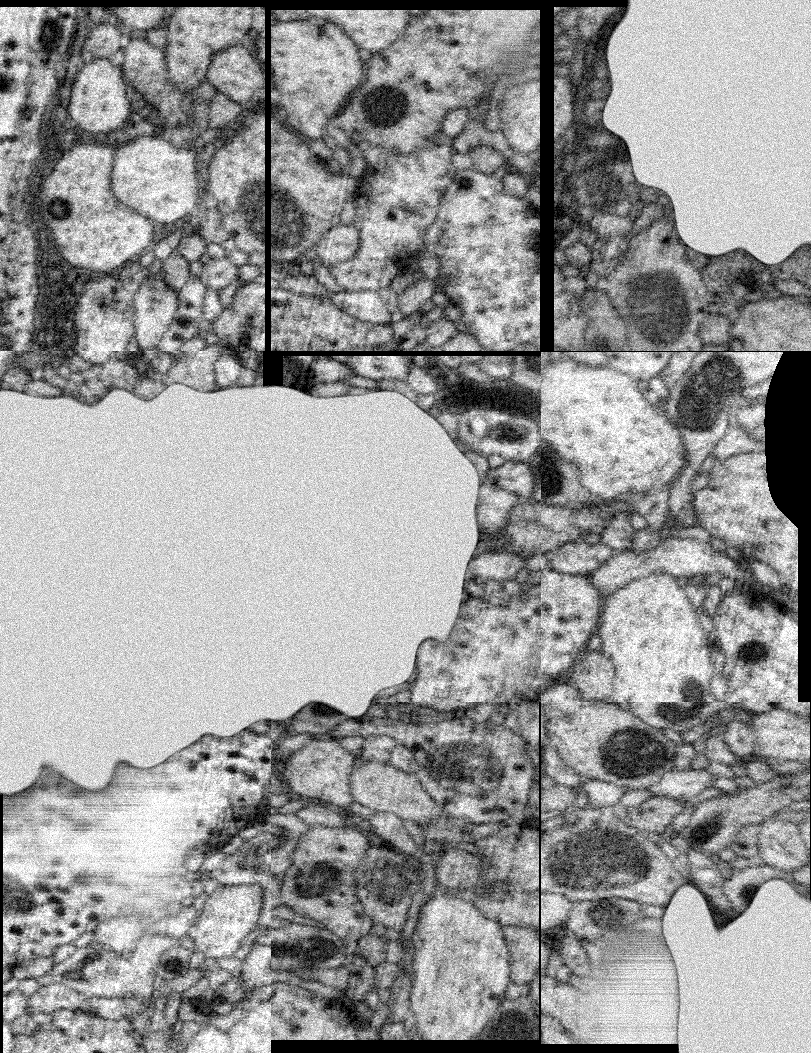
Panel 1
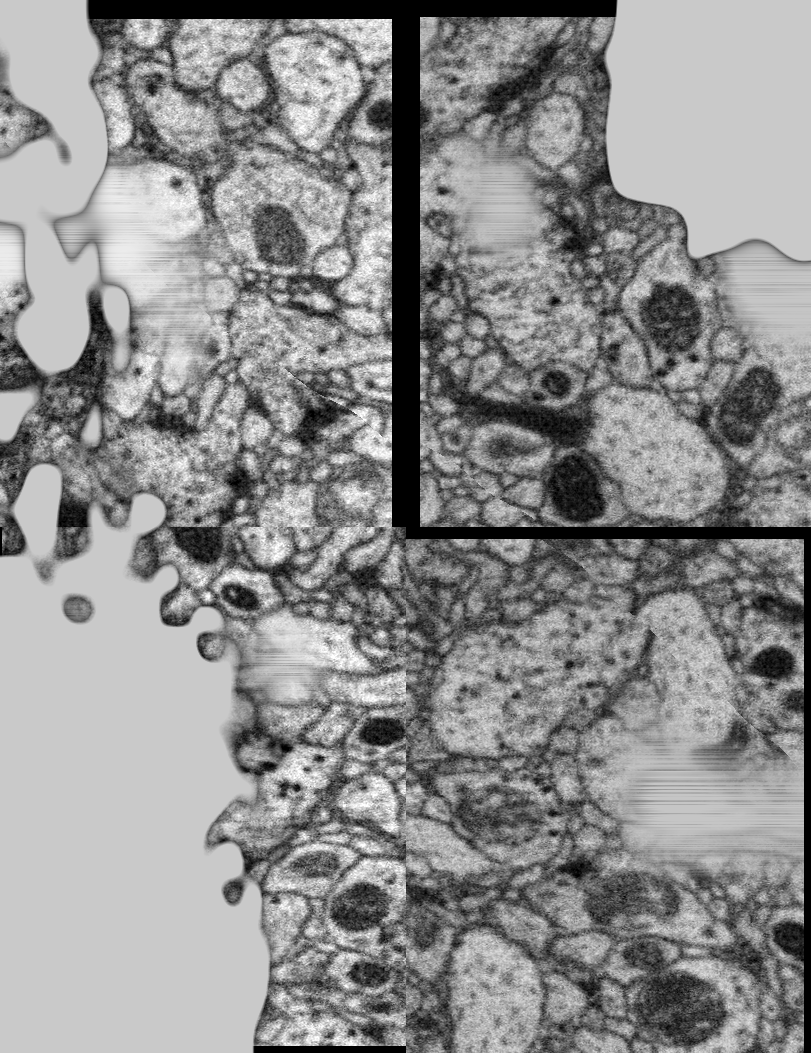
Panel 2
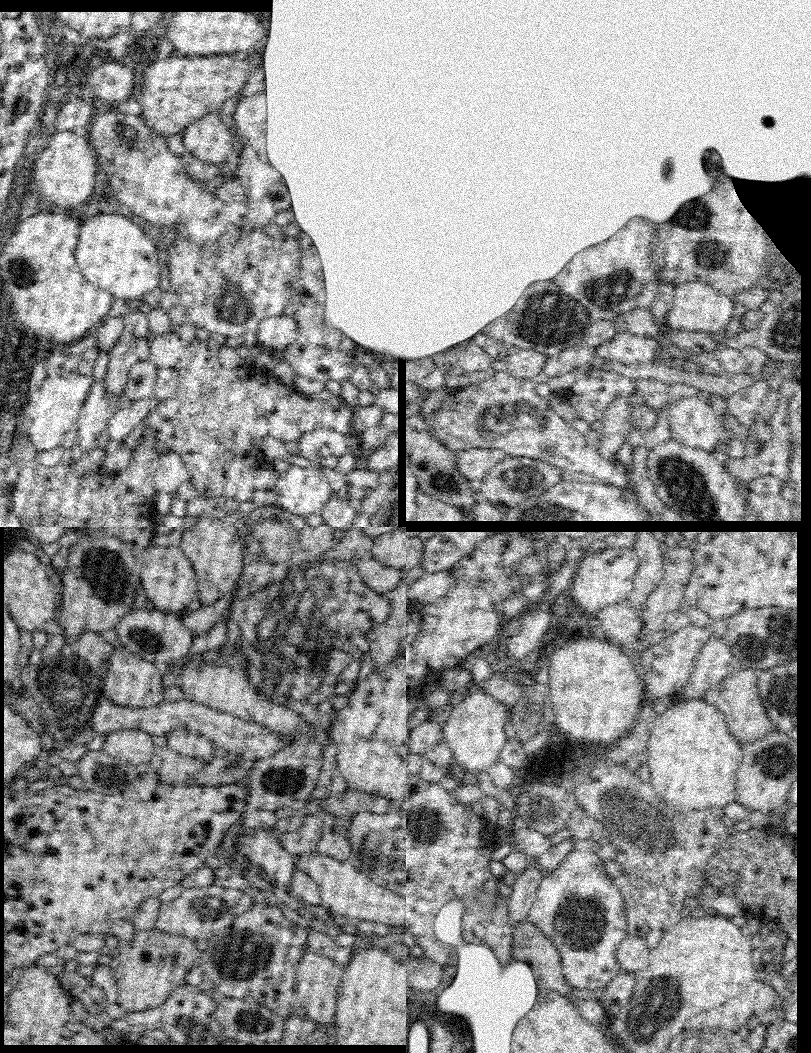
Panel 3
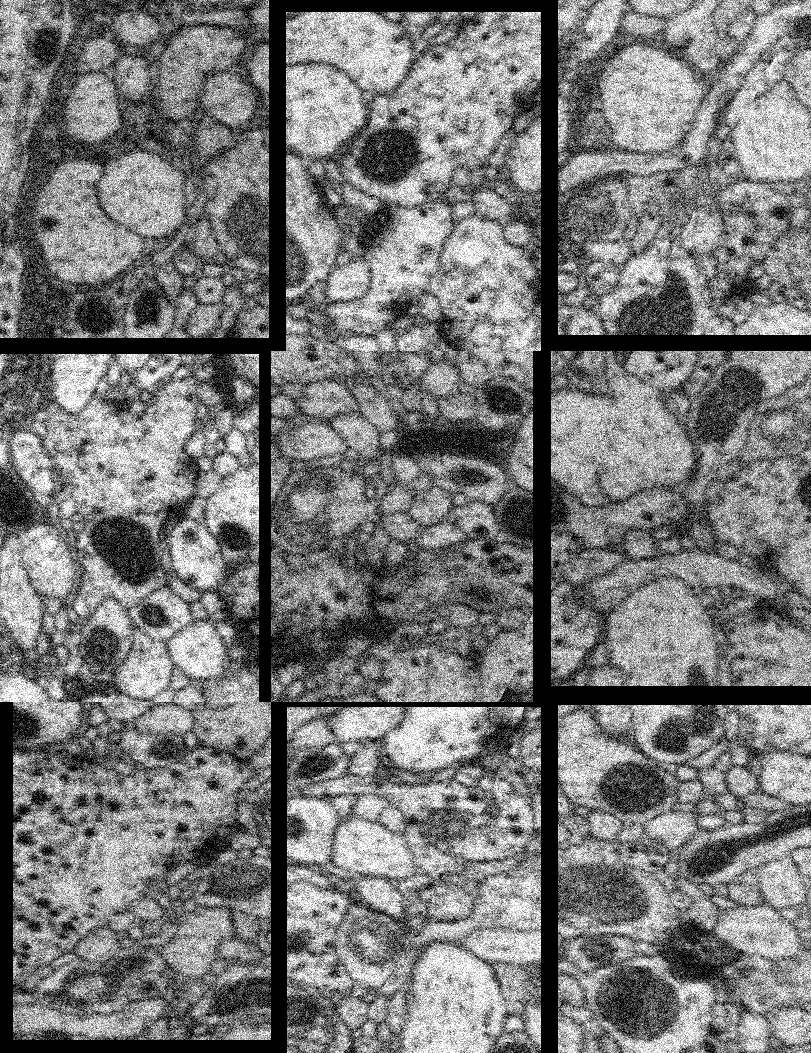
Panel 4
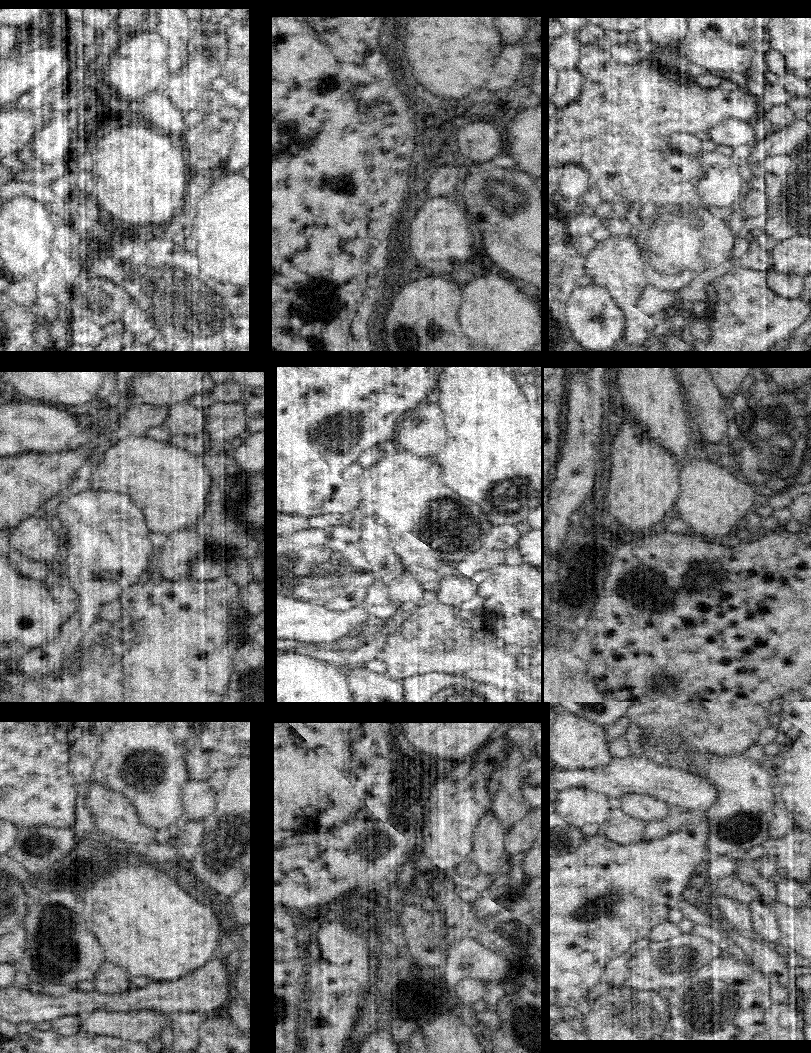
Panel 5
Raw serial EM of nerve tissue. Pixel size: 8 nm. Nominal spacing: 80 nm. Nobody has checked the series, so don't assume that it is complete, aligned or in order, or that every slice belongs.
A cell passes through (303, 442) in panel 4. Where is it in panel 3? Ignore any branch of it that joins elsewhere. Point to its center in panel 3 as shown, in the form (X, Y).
(303, 491)

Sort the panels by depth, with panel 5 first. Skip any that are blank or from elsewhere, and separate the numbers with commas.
5, 3, 2, 1, 4

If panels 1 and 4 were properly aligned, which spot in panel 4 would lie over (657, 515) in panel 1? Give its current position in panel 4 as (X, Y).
(672, 524)

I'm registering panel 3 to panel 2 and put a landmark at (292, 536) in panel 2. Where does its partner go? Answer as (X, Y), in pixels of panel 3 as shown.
(198, 580)

